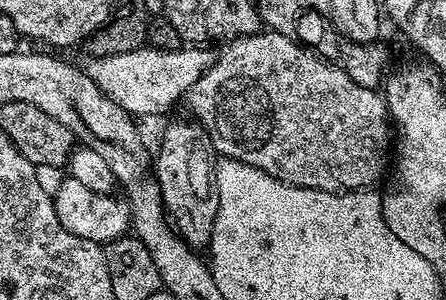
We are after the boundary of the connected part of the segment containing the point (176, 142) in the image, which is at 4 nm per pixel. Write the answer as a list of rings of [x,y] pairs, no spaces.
[[[174,122],[163,132],[162,143],[158,146],[158,156],[156,152],[156,177],[160,184],[160,192],[174,229],[187,244],[195,248],[206,248],[210,245],[212,228],[218,211],[218,192],[214,188],[215,165],[216,151],[201,126],[197,124],[189,126],[186,122]]]

